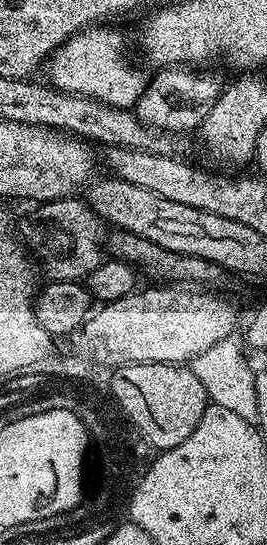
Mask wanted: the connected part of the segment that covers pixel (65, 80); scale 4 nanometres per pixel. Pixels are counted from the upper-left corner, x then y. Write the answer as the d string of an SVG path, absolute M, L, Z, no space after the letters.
M91 26L83 32L78 32L71 40L66 40L59 46L49 58L48 69L50 68L49 83L60 92L87 96L93 100L104 102L108 106L117 108L133 109L138 100L142 97L144 78L126 61L126 52L122 49L122 36L114 26Z

